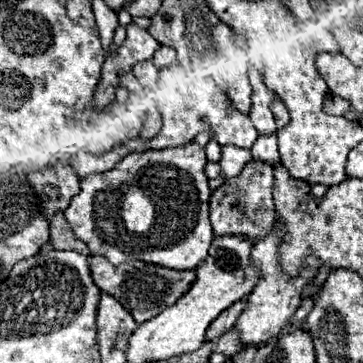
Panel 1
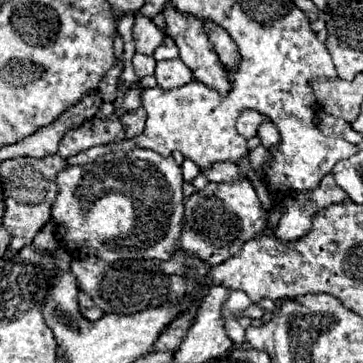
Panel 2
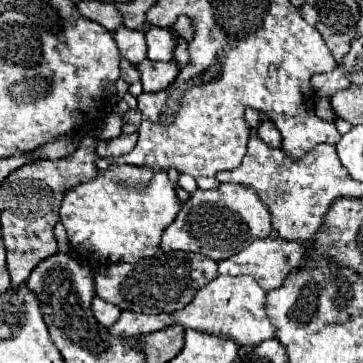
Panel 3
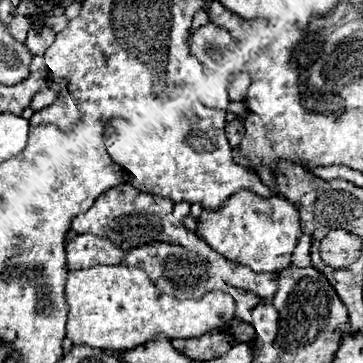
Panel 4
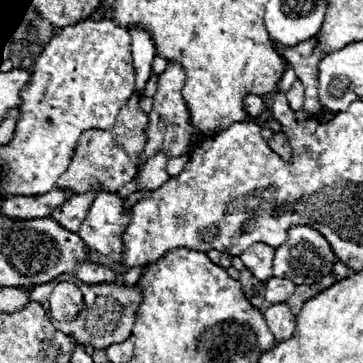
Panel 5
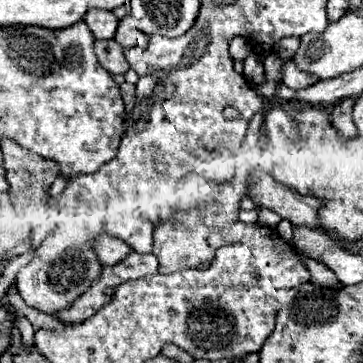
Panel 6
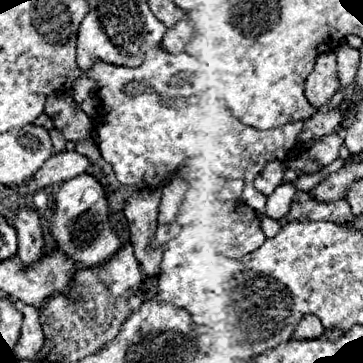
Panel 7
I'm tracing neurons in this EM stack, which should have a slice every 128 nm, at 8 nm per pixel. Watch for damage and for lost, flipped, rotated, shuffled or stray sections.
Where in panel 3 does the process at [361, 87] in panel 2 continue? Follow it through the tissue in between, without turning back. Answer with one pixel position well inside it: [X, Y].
[324, 85]

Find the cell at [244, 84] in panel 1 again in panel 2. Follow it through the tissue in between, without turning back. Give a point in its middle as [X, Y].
[188, 33]

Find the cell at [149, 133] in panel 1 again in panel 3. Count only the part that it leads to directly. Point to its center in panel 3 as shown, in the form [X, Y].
[131, 122]

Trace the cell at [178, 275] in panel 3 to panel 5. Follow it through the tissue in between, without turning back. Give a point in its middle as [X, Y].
[104, 160]

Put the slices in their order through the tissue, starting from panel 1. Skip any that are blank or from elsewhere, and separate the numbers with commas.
1, 2, 3, 4, 5, 6, 7

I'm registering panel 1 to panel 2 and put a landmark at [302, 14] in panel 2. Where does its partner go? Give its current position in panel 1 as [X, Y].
[297, 11]

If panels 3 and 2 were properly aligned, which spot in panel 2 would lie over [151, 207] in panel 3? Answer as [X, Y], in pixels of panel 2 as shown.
[148, 203]

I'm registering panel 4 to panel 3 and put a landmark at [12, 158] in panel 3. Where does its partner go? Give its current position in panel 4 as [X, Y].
[352, 174]

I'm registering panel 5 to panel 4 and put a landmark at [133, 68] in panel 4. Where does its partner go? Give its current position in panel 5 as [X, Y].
[315, 181]

